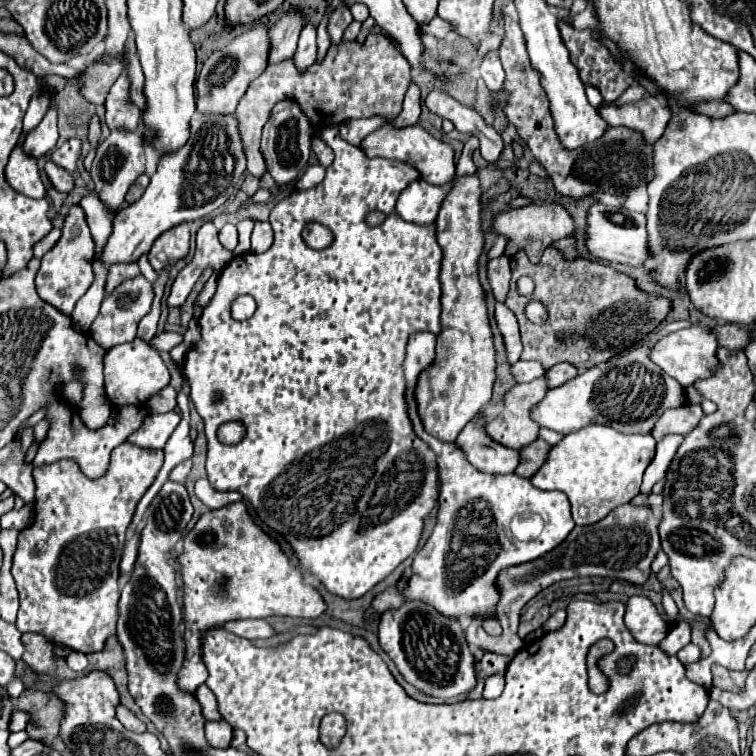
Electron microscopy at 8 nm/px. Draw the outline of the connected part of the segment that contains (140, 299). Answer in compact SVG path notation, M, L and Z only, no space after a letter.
M138 275L130 281L122 281L122 285L118 285L118 289L114 289L104 301L102 301L102 309L100 315L96 317L96 321L90 327L90 337L94 337L94 341L98 341L98 345L102 345L102 349L112 349L114 345L132 341L136 337L136 327L140 323L140 319L150 311L154 299L154 289L152 283L146 281L144 275Z

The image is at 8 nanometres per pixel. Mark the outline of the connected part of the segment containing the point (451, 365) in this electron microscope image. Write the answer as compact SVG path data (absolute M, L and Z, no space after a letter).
M466 176L456 179L454 189L448 193L440 213L438 213L438 243L444 251L442 261L442 333L438 335L436 345L436 361L422 371L418 385L416 385L416 401L418 413L424 421L424 427L430 435L438 437L440 441L454 441L464 425L480 413L482 405L486 405L492 397L492 387L496 381L496 349L492 339L492 327L488 319L488 307L484 299L484 289L478 279L478 259L484 249L484 231L482 231L482 189L478 177Z

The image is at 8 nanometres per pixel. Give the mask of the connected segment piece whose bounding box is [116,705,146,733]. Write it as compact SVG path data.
M118 705L118 709L116 709L116 717L120 719L120 723L122 723L128 731L134 731L134 733L144 733L144 731L146 731L146 725L144 725L130 709L126 709L126 707L122 707L122 705Z

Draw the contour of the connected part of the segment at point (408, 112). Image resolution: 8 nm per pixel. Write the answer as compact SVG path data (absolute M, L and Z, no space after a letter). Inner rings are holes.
M412 83L408 87L408 93L406 93L406 99L404 99L404 109L402 113L398 115L398 121L396 125L400 127L406 127L406 125L414 125L418 123L418 117L422 113L422 99L420 99L420 89L416 83Z

